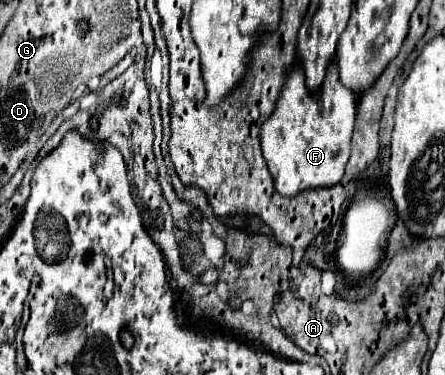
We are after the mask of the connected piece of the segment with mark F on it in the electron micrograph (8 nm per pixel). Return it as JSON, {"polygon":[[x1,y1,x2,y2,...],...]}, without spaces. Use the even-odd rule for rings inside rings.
{"polygon":[[335,61,329,63,325,83,315,93,307,89,301,65,289,69,277,107,261,127,263,157,275,179,275,189,281,195,295,197,305,189,335,185,343,179,349,159,355,111,357,95,339,83,339,69]]}

